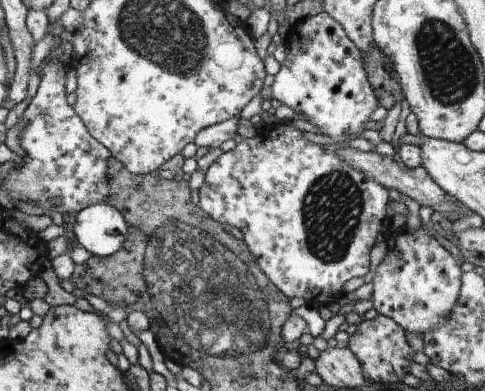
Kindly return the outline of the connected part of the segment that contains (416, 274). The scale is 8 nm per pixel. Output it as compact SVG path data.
M425 227L410 236L404 230L406 243L388 252L376 269L371 300L378 314L393 318L406 332L422 337L449 321L463 285L462 269L436 239L426 235Z

